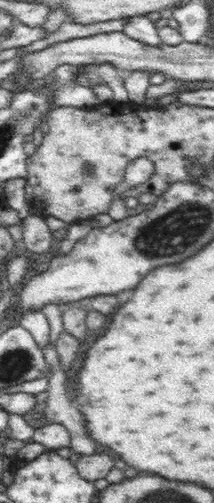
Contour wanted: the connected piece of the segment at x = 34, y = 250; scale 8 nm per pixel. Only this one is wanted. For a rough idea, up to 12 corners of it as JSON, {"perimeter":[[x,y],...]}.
{"perimeter":[[28,215],[20,222],[30,255],[42,259],[52,246],[44,217]]}

